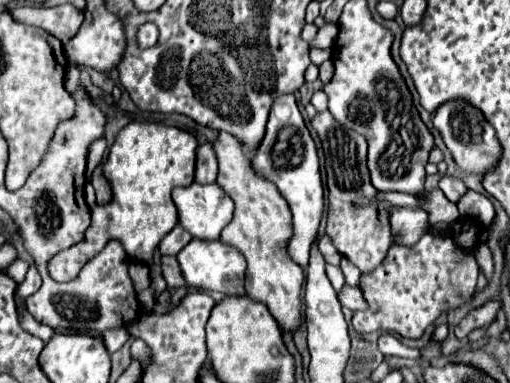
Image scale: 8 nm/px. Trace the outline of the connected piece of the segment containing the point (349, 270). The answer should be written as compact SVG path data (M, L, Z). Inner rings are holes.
M341 258L341 270L343 270L343 274L345 274L345 282L349 284L349 286L357 286L359 284L359 276L361 276L361 270L355 266L355 264L351 264L349 260L345 260L345 258Z

